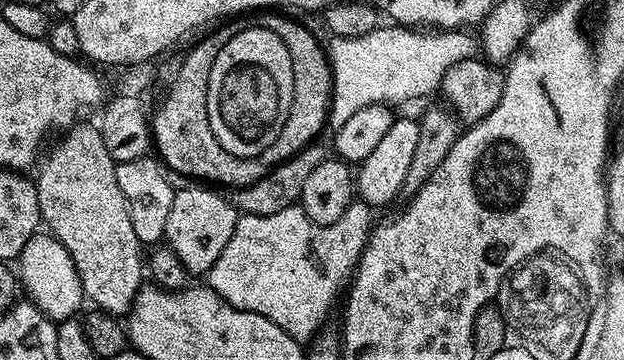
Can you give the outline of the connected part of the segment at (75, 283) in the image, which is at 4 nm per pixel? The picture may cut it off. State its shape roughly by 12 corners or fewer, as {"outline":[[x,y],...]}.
{"outline":[[51,234],[23,246],[19,284],[50,320],[76,317],[83,293]]}

